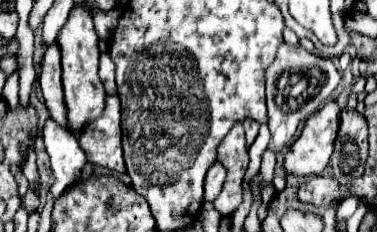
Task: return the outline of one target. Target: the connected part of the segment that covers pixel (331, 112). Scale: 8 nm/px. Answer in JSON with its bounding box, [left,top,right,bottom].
[283,103,339,175]

